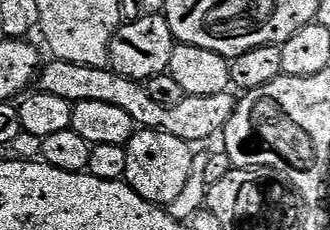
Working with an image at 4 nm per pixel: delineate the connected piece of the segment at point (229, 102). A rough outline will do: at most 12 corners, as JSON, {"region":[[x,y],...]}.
{"region":[[49,60],[42,94],[115,104],[140,129],[196,144],[232,123],[238,99],[187,96],[175,108],[112,68]]}

